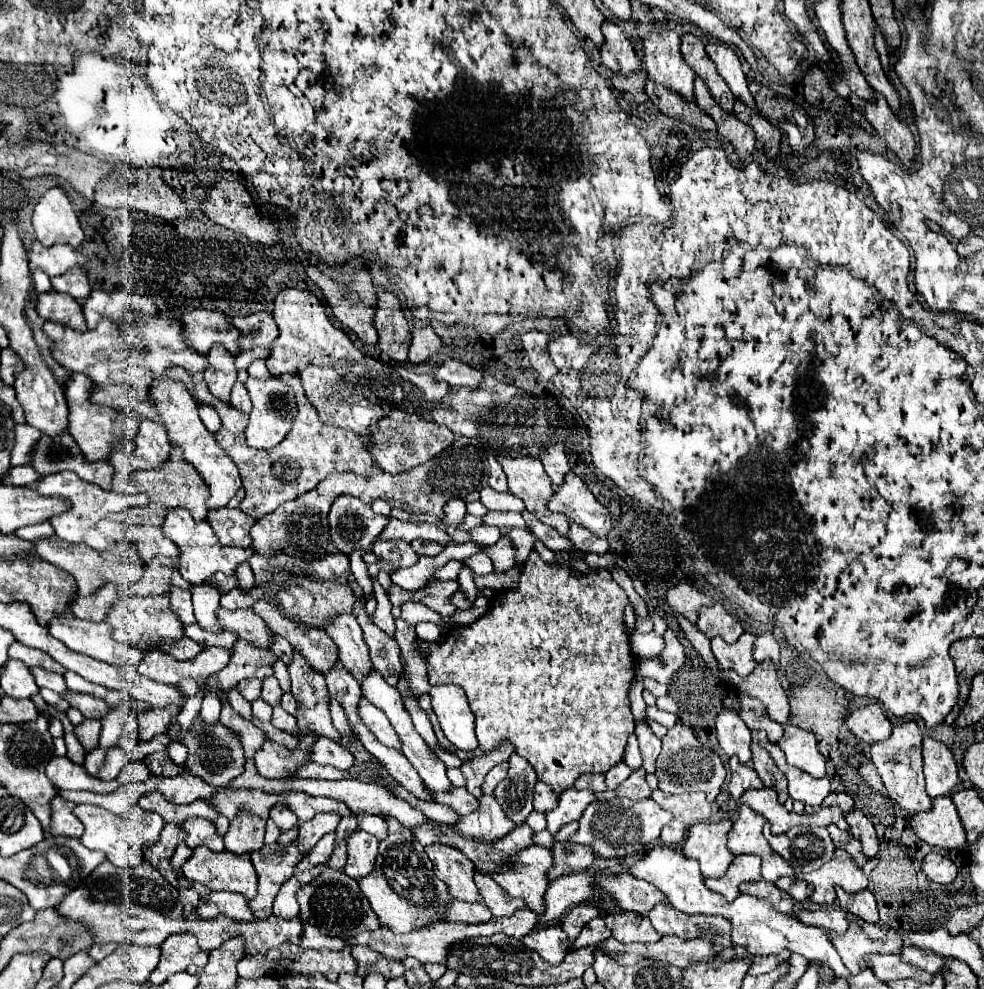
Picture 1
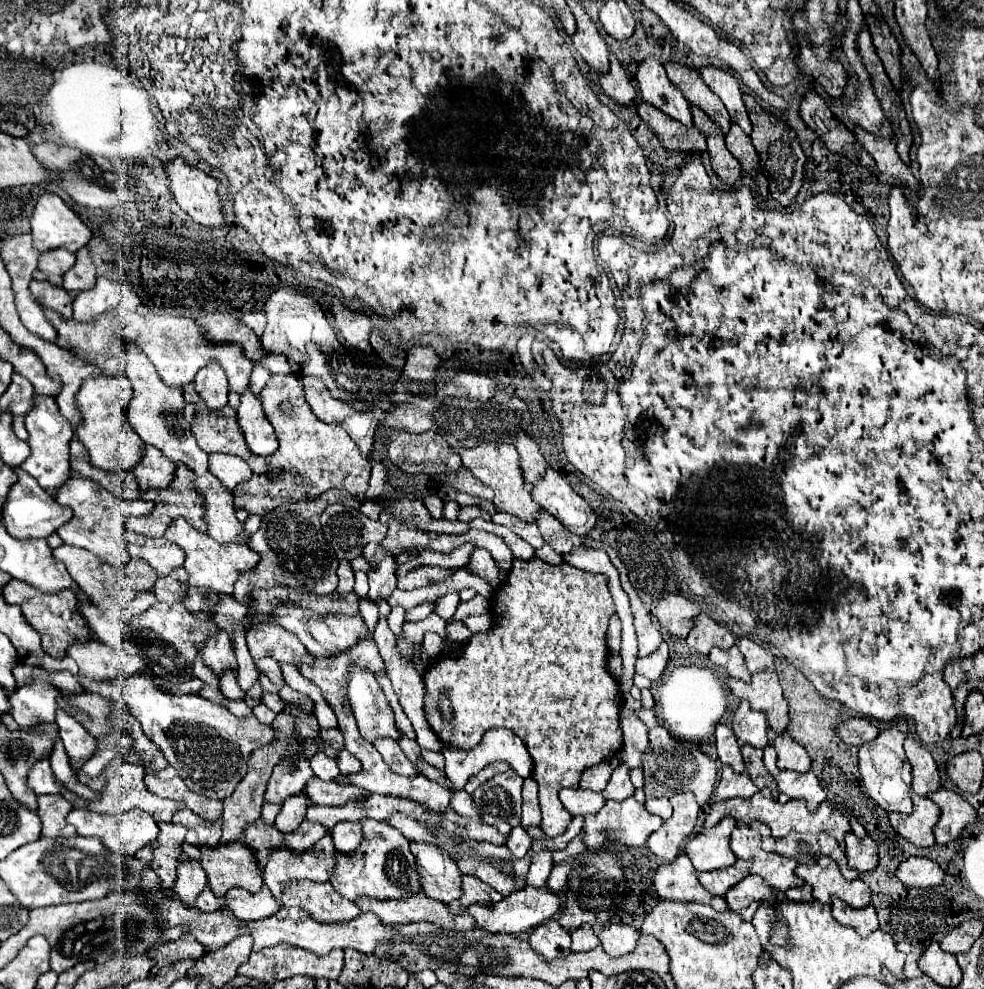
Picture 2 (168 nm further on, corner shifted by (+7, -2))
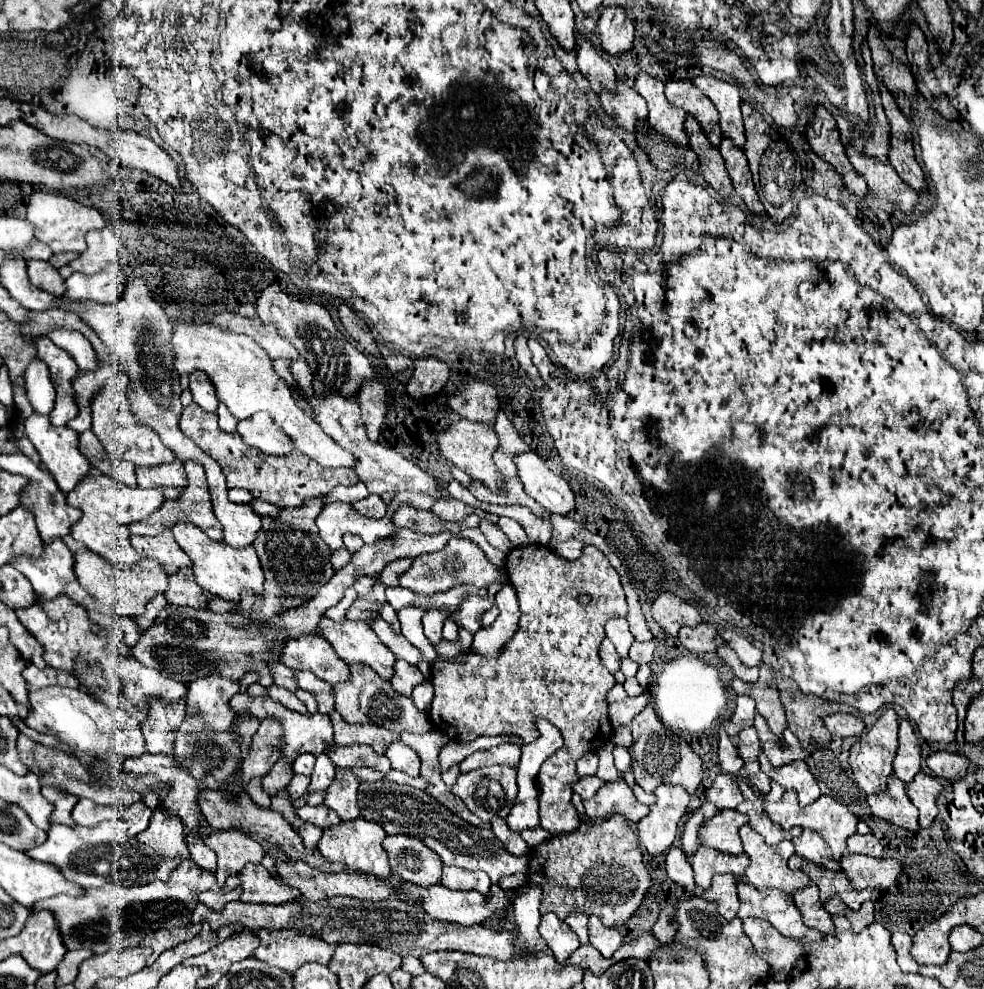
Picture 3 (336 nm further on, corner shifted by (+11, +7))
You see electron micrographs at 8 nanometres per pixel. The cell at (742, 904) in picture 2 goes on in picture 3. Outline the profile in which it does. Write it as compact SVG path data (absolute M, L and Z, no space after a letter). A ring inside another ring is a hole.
M718 874L712 880L712 886L708 890L700 890L698 896L706 898L706 900L714 900L718 904L718 912L726 918L726 920L734 920L736 912L740 908L740 900L736 894L736 876L730 874Z

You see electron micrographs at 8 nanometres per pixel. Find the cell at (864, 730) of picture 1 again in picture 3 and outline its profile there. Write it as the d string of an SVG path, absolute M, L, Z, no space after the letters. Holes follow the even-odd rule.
M838 712L838 714L832 714L832 716L826 716L824 718L824 724L826 728L840 736L840 738L846 738L846 736L860 736L866 728L866 724L858 718L858 716L852 716L852 714L844 714L844 712Z

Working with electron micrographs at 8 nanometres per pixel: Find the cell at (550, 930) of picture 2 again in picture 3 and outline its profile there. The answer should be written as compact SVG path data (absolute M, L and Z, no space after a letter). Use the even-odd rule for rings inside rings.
M544 914L538 930L558 962L564 962L580 946L576 934L568 928L568 924L560 922L560 918L554 914Z

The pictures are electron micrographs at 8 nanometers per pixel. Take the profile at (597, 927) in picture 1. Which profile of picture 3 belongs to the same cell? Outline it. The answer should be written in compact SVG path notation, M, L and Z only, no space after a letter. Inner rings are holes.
M572 912L564 922L566 922L566 924L572 928L572 932L580 938L580 944L588 944L588 928L586 928L588 918L586 918L584 914Z

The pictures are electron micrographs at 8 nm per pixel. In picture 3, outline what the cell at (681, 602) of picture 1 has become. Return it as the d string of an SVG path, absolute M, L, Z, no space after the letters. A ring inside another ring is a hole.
M662 592L654 600L652 616L672 636L676 636L682 626L696 626L702 622L702 616L696 606L678 598L672 592Z

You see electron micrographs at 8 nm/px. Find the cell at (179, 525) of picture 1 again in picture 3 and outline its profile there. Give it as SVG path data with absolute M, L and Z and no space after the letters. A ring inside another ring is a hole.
M178 522L172 528L172 534L174 534L178 546L182 546L182 550L190 556L194 578L204 590L216 594L222 600L230 600L230 602L238 602L242 590L252 592L252 594L264 592L264 588L262 588L264 574L262 574L256 550L252 546L230 548L224 542L210 540L198 526L194 526L190 522Z

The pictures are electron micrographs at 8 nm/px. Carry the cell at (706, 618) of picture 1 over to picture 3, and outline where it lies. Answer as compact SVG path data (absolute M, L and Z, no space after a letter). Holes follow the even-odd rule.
M702 622L698 626L692 626L692 628L688 628L688 626L682 628L678 632L678 638L694 654L716 652L716 648L724 644L724 640L718 634L718 630L712 624L706 624L706 622Z

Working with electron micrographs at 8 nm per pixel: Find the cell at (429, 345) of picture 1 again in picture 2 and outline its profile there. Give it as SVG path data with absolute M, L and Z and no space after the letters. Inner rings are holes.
M420 345L408 353L408 359L404 365L404 375L410 377L412 381L428 383L434 379L438 365L440 365L440 357L436 355L436 351L428 345Z

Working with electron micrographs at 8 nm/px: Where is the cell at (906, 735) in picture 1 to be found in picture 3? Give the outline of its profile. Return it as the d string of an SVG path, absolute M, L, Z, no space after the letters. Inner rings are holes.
M888 708L878 720L876 724L866 732L862 734L856 744L850 748L850 768L854 772L854 778L856 782L860 784L860 788L866 792L866 794L878 794L878 792L886 792L886 784L888 784L888 778L894 776L894 770L892 770L892 760L894 760L894 752L898 750L898 716L894 712L894 708Z

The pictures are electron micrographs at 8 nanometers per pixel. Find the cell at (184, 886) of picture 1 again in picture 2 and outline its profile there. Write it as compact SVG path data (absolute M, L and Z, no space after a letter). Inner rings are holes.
M186 842L182 845L182 849L190 859L186 863L180 863L180 867L178 867L178 879L176 879L174 891L184 905L194 907L196 897L208 885L208 879L206 879L206 871L200 865L200 849L192 847Z

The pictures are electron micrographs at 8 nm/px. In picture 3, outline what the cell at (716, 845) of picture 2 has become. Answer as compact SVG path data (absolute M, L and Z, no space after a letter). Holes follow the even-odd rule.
M720 810L716 816L706 820L706 824L702 824L698 832L698 844L706 844L728 854L742 854L738 836L738 828L742 824L748 824L748 816L736 810Z

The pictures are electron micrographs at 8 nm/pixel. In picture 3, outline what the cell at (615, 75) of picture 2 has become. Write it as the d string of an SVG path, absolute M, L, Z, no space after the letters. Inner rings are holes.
M616 80L616 90L602 90L600 92L600 104L602 110L610 116L614 116L616 124L622 126L628 132L636 132L644 128L644 118L648 114L644 98L626 86L624 80Z

